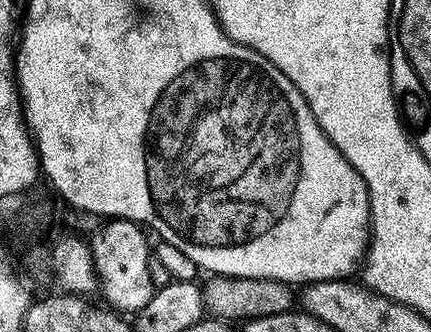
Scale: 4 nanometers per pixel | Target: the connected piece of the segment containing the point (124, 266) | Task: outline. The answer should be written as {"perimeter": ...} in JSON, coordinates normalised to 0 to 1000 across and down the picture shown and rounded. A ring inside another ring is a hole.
{"perimeter":[[[253,660],[246,663],[237,678],[244,681],[239,681],[237,690],[218,708],[216,720],[211,717],[211,747],[216,759],[216,786],[223,798],[223,816],[230,825],[232,849],[239,855],[239,877],[244,864],[244,889],[253,901],[255,913],[269,922],[262,922],[269,934],[290,937],[281,931],[295,931],[302,937],[302,943],[316,940],[320,931],[329,931],[336,922],[336,916],[341,916],[341,910],[346,910],[346,904],[355,898],[360,880],[357,864],[350,852],[348,819],[343,816],[343,786],[350,777],[350,726],[346,738],[343,720],[336,717],[339,693],[329,687],[329,681],[320,675],[320,669],[316,666],[295,666],[288,660]]]}

